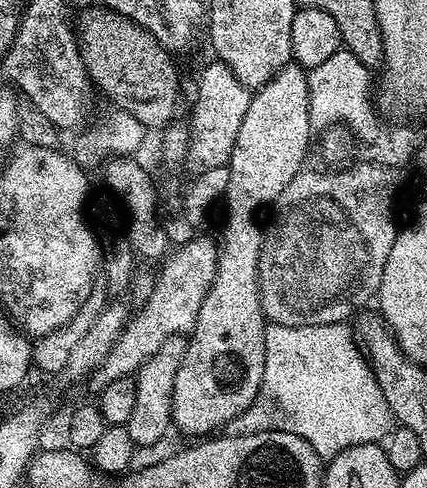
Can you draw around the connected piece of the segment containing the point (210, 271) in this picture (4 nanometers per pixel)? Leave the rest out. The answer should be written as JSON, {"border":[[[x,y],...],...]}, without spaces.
{"border":[[[194,236],[190,242],[176,247],[164,259],[165,267],[145,302],[145,307],[137,314],[137,319],[125,323],[106,360],[95,371],[98,383],[128,378],[136,375],[137,370],[167,340],[176,334],[188,335],[199,316],[199,308],[207,296],[217,271],[218,243],[209,238]]]}

